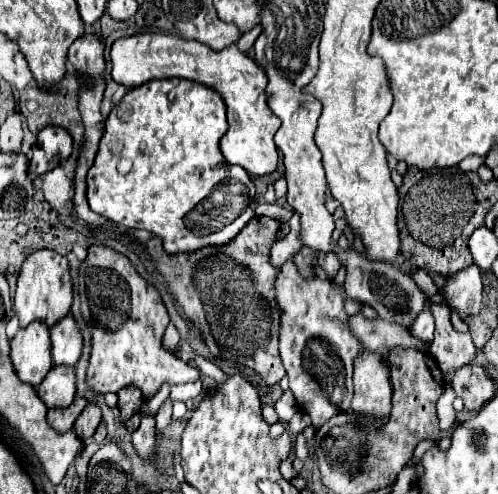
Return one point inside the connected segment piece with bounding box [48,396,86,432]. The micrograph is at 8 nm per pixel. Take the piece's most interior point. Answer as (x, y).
(62, 419)

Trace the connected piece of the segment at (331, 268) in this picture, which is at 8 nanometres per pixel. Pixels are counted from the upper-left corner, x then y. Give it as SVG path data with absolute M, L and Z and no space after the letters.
M318 256L316 262L318 262L318 266L320 266L330 278L334 278L336 272L340 270L340 262L336 260L336 256Z

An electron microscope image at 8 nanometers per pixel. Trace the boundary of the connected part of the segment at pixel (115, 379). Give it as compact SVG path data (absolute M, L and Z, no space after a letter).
M90 246L88 258L80 264L78 274L80 284L80 312L84 324L92 332L92 356L90 366L86 374L86 382L100 394L106 392L118 392L120 388L134 384L144 392L144 398L152 398L156 390L168 382L168 384L184 384L194 382L200 378L200 370L192 364L182 362L174 352L168 352L162 348L162 334L170 322L166 306L162 304L162 298L154 286L150 286L130 264L130 260L116 250L108 246Z

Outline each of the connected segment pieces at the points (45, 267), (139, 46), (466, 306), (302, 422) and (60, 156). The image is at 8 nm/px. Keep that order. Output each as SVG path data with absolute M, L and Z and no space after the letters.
M48 248L32 252L20 268L14 298L14 312L20 318L20 326L24 328L34 320L42 320L48 326L52 326L56 324L56 320L64 318L70 312L70 306L72 306L72 278L68 258Z
M150 32L120 38L112 44L112 78L128 90L156 78L190 78L218 90L228 108L230 128L220 140L220 150L226 162L242 166L252 176L264 176L276 170L278 150L274 144L274 134L280 128L280 120L268 106L268 76L248 54L240 52L236 46L214 52L202 42Z
M470 266L464 272L458 272L456 276L448 278L444 296L446 296L452 310L466 314L466 316L476 316L482 308L480 268Z
M298 410L298 412L294 414L294 418L288 422L286 428L288 428L290 434L300 434L300 432L302 432L306 426L310 426L310 424L312 424L312 420L306 416L306 412L300 412L300 410Z
M48 126L36 136L32 152L30 172L44 174L60 166L72 154L72 136L60 126Z

